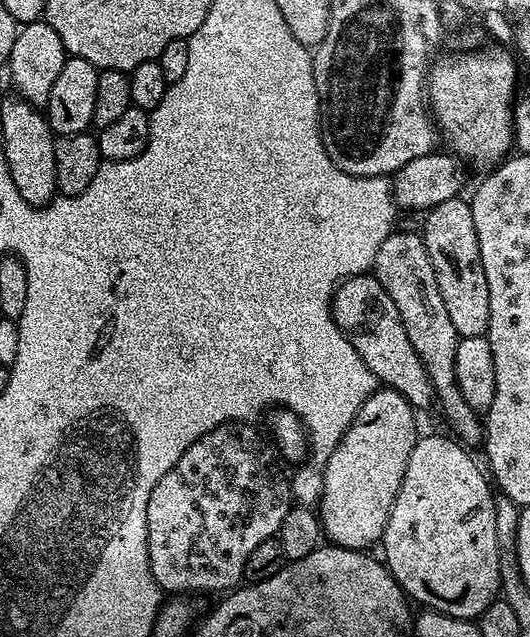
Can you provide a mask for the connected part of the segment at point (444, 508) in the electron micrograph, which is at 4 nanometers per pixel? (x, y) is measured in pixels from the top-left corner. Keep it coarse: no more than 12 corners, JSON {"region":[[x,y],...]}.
{"region":[[422,435],[380,549],[411,602],[468,621],[500,593],[496,493]]}

